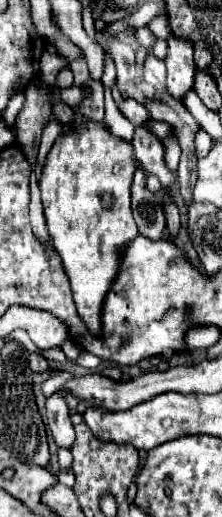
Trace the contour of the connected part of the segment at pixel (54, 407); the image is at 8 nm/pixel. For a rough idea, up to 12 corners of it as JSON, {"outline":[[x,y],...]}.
{"outline":[[57,392],[47,398],[47,420],[57,446],[76,438],[70,410]]}

